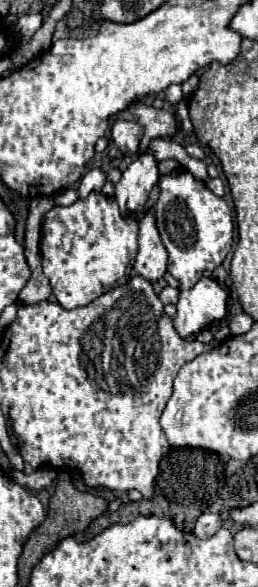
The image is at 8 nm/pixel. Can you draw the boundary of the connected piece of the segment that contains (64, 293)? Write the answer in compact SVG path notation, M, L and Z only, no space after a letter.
M91 193L87 199L77 199L69 207L53 207L49 215L45 215L43 223L43 237L41 237L41 259L43 259L43 273L49 277L53 295L63 309L77 309L85 307L103 293L111 291L115 285L125 285L131 279L131 271L137 257L137 237L139 237L139 223L145 211L123 213L115 197L107 197L103 193Z

